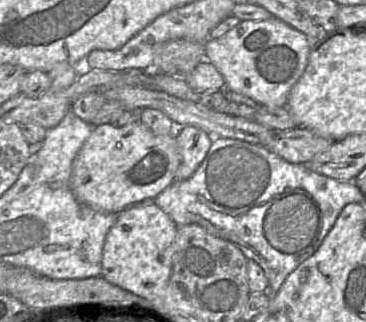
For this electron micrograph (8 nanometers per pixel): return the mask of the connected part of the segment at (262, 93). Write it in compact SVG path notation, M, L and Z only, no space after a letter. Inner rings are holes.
M277 18L244 20L222 37L207 40L205 60L222 74L225 88L259 105L285 107L290 90L306 69L310 47L305 34Z

